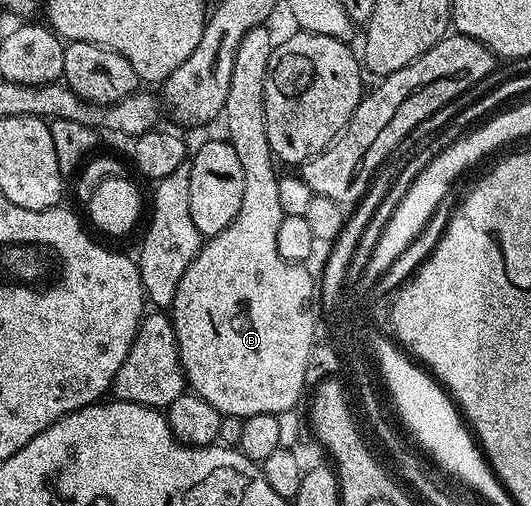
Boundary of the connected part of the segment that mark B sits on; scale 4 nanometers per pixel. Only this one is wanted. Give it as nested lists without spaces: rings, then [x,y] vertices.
[[[260,26],[249,30],[245,38],[241,38],[241,46],[237,46],[237,58],[233,58],[233,78],[229,78],[229,95],[225,98],[225,106],[221,113],[221,121],[227,127],[226,139],[230,140],[233,150],[237,150],[237,158],[241,161],[241,170],[245,170],[245,195],[241,198],[241,210],[225,230],[216,236],[208,236],[202,241],[199,253],[189,262],[185,274],[181,274],[181,282],[177,286],[177,294],[173,298],[169,315],[171,325],[177,338],[179,347],[179,364],[183,367],[183,375],[190,391],[196,396],[205,398],[209,406],[216,408],[224,416],[242,416],[244,418],[253,414],[278,414],[296,407],[299,395],[303,392],[303,383],[307,380],[307,367],[311,364],[311,347],[315,344],[315,316],[317,320],[317,280],[311,276],[302,263],[292,262],[281,258],[277,250],[277,230],[283,221],[281,201],[277,195],[277,182],[280,173],[275,172],[277,161],[271,154],[267,127],[265,126],[265,78],[269,70],[269,58],[273,47],[270,27]]]

